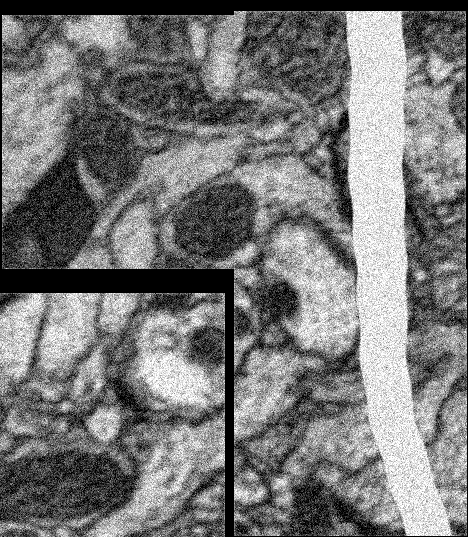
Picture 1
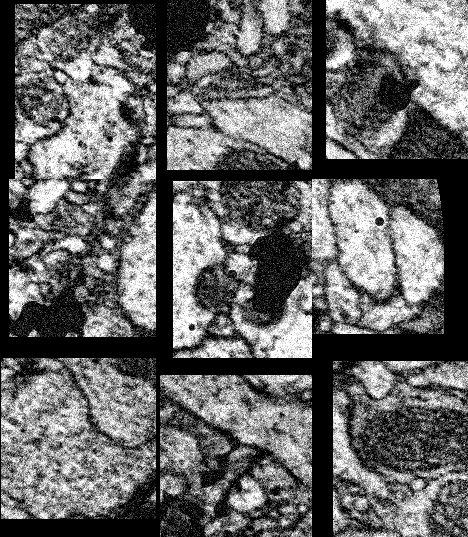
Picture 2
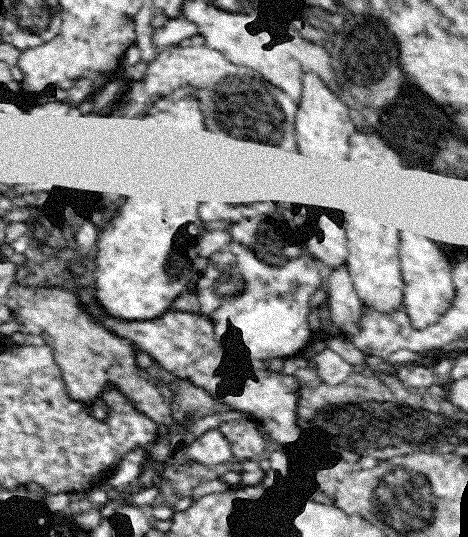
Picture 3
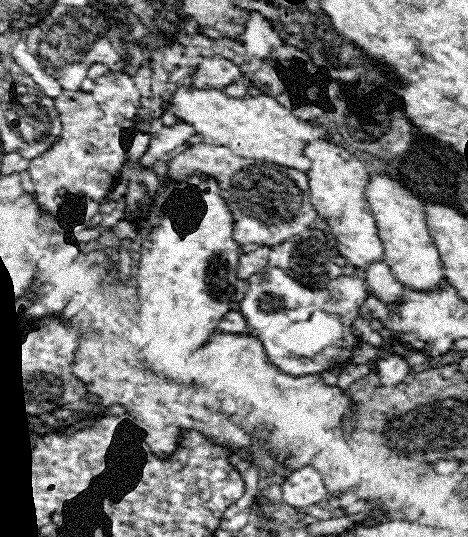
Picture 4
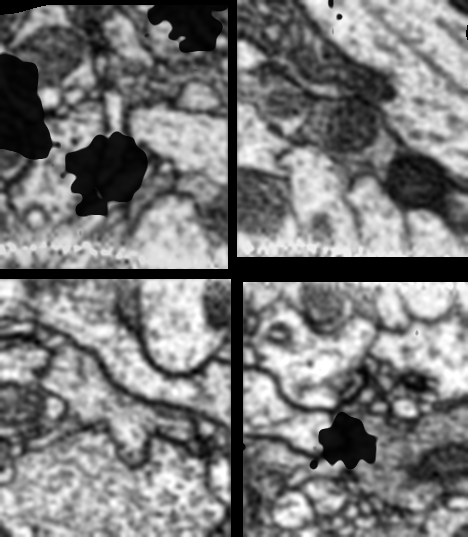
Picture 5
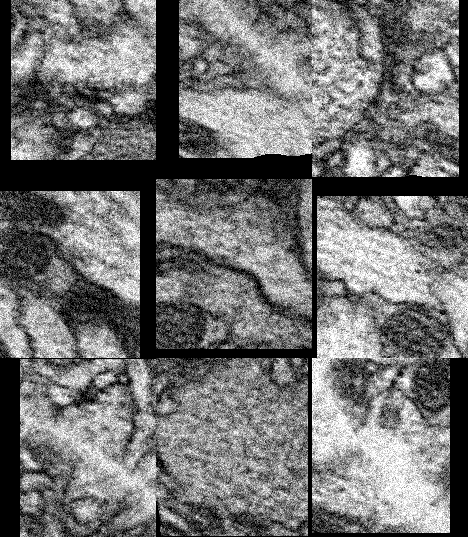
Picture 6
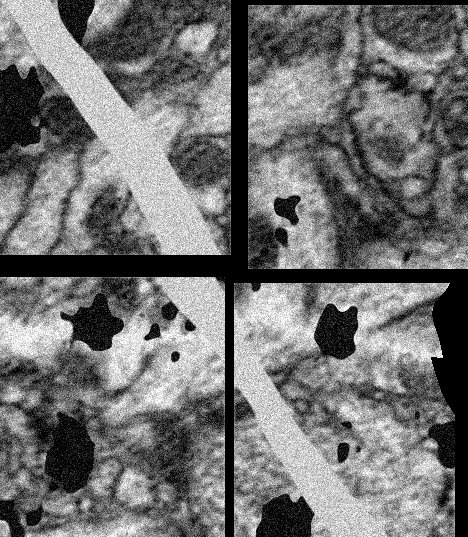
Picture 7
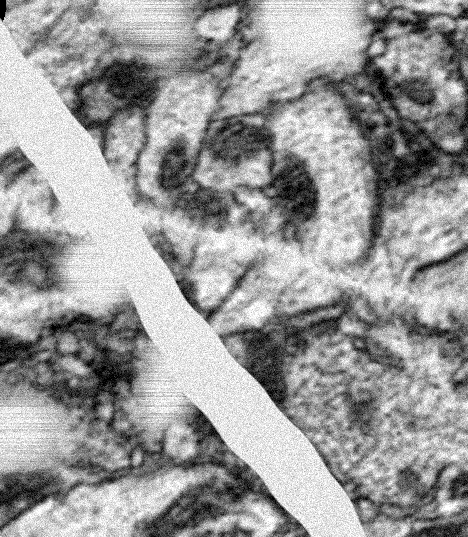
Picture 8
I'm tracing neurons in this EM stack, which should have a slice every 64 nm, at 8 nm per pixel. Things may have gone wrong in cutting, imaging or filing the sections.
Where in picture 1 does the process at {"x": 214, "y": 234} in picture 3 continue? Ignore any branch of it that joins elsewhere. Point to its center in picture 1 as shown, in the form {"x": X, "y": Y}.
{"x": 247, "y": 275}

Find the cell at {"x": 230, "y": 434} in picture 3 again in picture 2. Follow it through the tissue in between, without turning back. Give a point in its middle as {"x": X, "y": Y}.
{"x": 280, "y": 485}

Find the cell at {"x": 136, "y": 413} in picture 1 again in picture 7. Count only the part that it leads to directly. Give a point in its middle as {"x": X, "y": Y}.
{"x": 12, "y": 394}

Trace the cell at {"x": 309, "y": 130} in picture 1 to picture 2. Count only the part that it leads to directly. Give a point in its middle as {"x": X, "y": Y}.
{"x": 187, "y": 120}

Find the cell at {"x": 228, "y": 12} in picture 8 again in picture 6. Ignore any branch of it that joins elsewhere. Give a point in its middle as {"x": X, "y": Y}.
{"x": 414, "y": 201}

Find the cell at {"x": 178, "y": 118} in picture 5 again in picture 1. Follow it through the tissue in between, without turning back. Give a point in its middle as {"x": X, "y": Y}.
{"x": 168, "y": 177}

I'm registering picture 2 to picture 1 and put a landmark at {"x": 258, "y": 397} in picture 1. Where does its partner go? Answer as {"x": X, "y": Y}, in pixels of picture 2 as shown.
{"x": 229, "y": 407}

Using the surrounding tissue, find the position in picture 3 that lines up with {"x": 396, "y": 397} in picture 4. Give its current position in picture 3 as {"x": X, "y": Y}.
{"x": 335, "y": 393}

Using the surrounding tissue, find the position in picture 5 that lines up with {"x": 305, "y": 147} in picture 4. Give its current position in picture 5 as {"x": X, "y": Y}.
{"x": 289, "y": 158}

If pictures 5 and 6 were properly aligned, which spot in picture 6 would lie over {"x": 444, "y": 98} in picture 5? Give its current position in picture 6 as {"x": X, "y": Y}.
{"x": 116, "y": 226}

